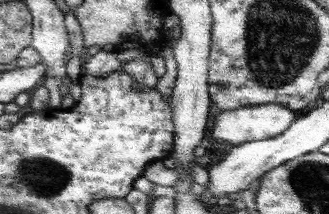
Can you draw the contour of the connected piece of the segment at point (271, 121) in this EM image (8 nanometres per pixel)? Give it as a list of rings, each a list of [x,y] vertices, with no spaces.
[[[262,104],[222,111],[216,117],[216,123],[212,129],[212,147],[220,146],[222,143],[239,145],[274,138],[285,132],[294,120],[296,120],[295,112],[279,104]]]

